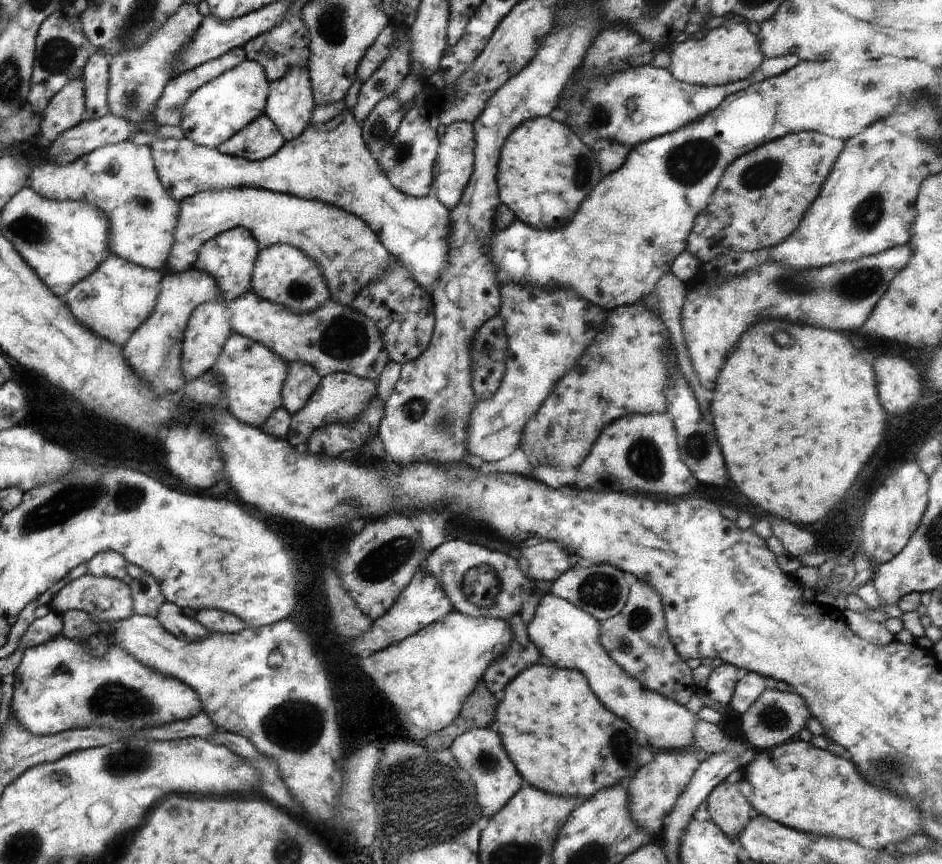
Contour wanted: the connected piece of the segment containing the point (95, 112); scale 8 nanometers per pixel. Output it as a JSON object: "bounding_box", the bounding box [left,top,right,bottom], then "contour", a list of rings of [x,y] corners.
{"bounding_box":[82,50,110,120],"contour":[[[95,50],[87,60],[82,76],[87,108],[83,120],[99,119],[110,113],[107,99],[109,59],[103,51]]]}

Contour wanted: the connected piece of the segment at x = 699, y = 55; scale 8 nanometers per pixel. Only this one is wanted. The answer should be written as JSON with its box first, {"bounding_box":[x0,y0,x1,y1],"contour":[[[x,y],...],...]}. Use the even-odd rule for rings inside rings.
{"bounding_box":[670,19,764,86],"contour":[[[727,19],[724,26],[710,29],[703,38],[689,38],[676,43],[671,50],[670,74],[679,81],[698,86],[725,85],[747,79],[764,60],[759,38],[748,31],[747,22]]]}

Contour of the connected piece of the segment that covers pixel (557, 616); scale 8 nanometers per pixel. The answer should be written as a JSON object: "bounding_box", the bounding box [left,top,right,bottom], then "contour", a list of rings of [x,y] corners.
{"bounding_box":[528,593,697,751],"contour":[[[546,593],[539,601],[534,619],[528,624],[528,634],[540,654],[561,669],[581,672],[596,698],[616,716],[623,718],[638,732],[650,738],[654,748],[680,751],[694,746],[697,714],[675,700],[644,688],[632,678],[601,645],[601,623],[591,614],[567,600]]]}

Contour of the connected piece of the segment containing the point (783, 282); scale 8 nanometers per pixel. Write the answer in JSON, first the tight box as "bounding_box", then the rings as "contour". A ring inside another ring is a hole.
{"bounding_box":[681,245,911,390],"contour":[[[902,245],[822,268],[799,269],[777,262],[762,263],[721,286],[708,283],[696,286],[685,294],[681,323],[699,381],[704,388],[714,390],[722,367],[736,350],[740,335],[758,321],[787,319],[791,323],[839,332],[843,329],[859,330],[888,290],[889,282],[910,259],[911,248]]]}

